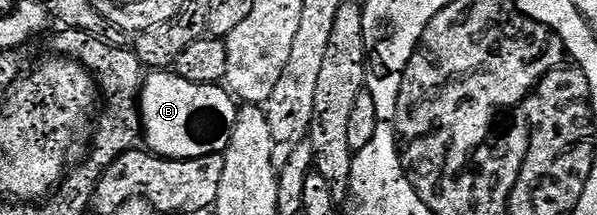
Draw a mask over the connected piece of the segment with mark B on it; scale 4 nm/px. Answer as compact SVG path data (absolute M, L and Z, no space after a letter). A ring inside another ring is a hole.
M156 70L143 85L139 113L142 136L149 151L163 159L195 160L221 149L221 140L238 115L238 106L223 85L189 82L171 71Z

